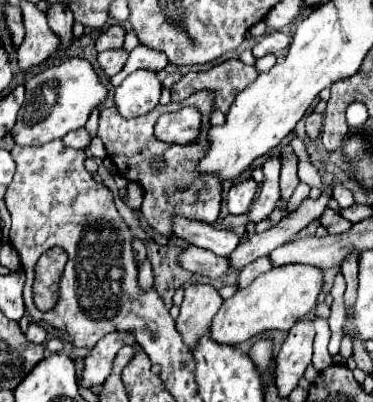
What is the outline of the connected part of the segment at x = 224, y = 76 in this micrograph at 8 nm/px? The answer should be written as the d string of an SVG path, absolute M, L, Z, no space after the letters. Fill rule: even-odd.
M239 59L223 61L221 65L211 67L209 71L191 73L191 93L197 91L213 91L215 93L215 109L227 113L235 95L243 91L253 79L257 79L257 71L251 65L241 63Z

